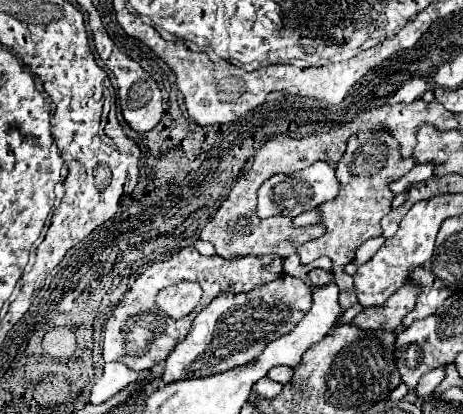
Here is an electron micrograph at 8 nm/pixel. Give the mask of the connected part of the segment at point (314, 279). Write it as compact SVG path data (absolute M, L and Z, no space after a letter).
M313 268L309 272L309 280L311 280L313 286L325 286L325 284L329 284L333 280L333 274L323 270L323 268Z

